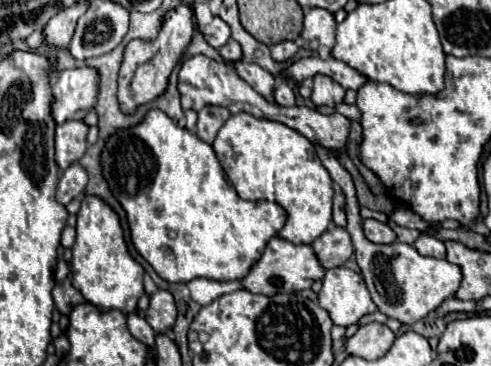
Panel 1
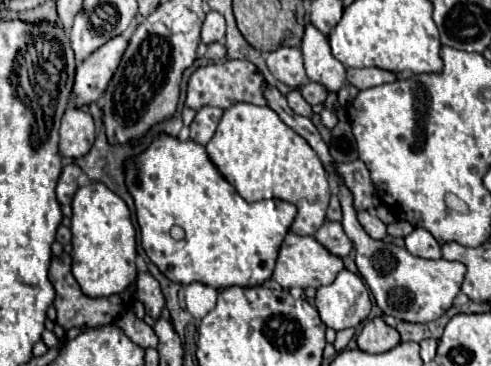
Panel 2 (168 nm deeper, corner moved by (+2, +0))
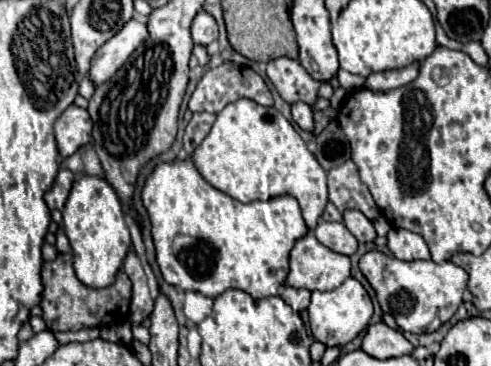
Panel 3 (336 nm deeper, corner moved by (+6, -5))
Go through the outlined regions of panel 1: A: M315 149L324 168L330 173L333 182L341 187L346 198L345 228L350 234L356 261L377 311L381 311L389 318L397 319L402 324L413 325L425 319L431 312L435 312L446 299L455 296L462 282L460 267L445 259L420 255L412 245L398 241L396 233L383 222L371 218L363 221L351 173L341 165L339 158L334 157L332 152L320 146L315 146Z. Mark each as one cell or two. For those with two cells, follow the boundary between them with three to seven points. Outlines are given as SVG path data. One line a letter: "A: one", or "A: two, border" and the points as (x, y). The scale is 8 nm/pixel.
A: two, border (363, 221), (361, 224), (363, 234), (372, 242), (387, 244), (397, 240)

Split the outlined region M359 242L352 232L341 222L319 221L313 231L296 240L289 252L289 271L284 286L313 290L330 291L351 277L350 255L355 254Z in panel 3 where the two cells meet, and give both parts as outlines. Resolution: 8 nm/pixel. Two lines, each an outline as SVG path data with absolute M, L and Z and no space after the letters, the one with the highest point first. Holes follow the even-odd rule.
M319 221L313 233L320 244L348 257L355 254L359 245L356 237L341 222Z
M308 231L305 236L296 240L289 252L289 271L284 286L305 289L309 292L330 291L340 286L348 277L351 277L350 258L326 248L316 240L313 231Z

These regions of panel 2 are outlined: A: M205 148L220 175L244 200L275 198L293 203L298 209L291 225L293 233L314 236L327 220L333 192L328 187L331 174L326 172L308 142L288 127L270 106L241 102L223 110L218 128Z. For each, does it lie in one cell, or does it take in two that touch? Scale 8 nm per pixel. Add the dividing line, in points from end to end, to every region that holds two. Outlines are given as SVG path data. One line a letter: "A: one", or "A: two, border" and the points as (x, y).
A: one

